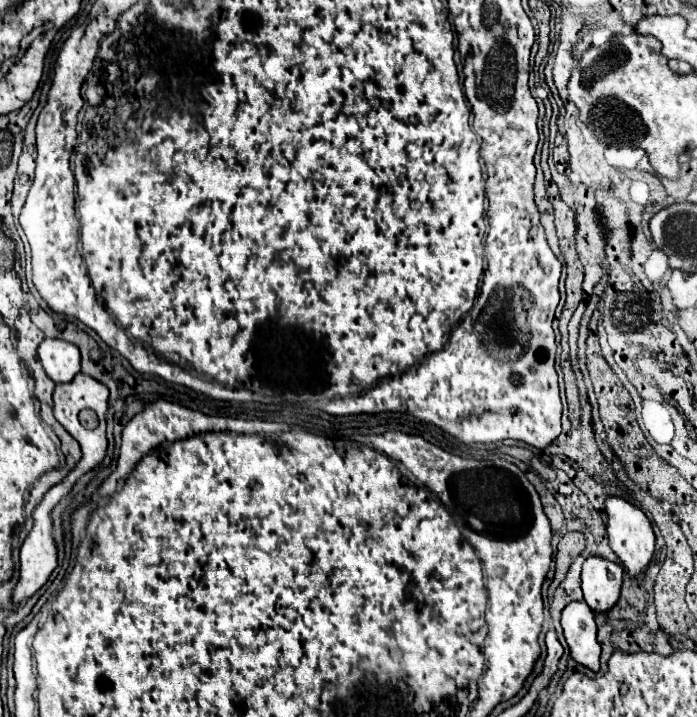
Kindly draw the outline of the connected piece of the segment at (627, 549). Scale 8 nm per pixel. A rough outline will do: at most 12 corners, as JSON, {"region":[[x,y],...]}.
{"region":[[606,496],[610,548],[630,576],[654,552],[648,516],[620,496]]}

